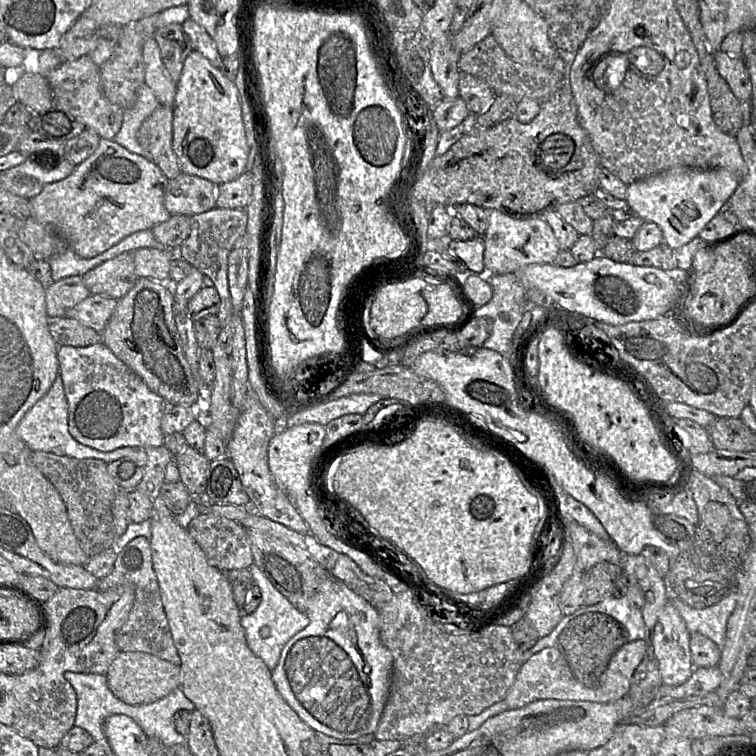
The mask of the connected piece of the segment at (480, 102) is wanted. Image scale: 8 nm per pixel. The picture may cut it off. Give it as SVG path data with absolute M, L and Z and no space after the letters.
M466 72L459 73L459 96L466 103L471 114L484 112L495 98L492 88L482 79Z

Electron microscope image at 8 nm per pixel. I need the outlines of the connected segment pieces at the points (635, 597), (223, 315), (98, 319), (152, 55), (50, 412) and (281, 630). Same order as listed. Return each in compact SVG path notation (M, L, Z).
M629 584L623 597L610 596L593 606L582 607L582 611L599 611L615 618L626 628L628 642L637 640L648 642L648 630L642 615L643 606L642 590L638 584Z
M215 207L207 212L194 215L191 219L192 225L190 235L178 248L177 255L213 281L214 288L217 290L221 300L220 310L217 316L221 320L222 327L223 322L227 320L233 311L228 284L228 256L236 241L246 232L248 222L247 213L245 212L245 209L225 209Z
M98 294L89 295L86 299L70 308L64 316L75 319L81 324L101 333L112 316L117 301Z
M153 37L145 39L142 55L145 65L145 84L151 88L160 104L172 107L177 83L170 79L163 64L160 49Z
M58 374L48 392L22 417L16 428L17 435L26 443L31 451L44 451L54 453L58 456L69 456L79 459L94 458L106 463L123 458L136 449L125 446L110 452L103 452L79 443L69 433L68 414L69 406L63 388L62 378L60 374Z
M252 564L249 570L254 583L260 589L261 602L253 613L242 613L241 625L249 648L265 662L272 672L277 666L283 647L295 634L306 628L305 625L309 624L309 618L295 608L256 565Z

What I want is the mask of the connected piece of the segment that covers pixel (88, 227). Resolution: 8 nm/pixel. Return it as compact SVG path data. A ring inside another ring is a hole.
M100 139L95 152L77 165L65 179L44 185L42 191L30 199L32 217L58 234L77 255L94 258L129 235L151 230L172 216L164 205L169 179L151 160L130 152L114 140Z

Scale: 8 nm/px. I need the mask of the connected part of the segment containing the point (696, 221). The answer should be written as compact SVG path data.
M674 166L627 185L625 201L644 222L656 223L661 229L663 243L676 250L698 236L703 227L719 213L738 185L736 177L724 168Z

